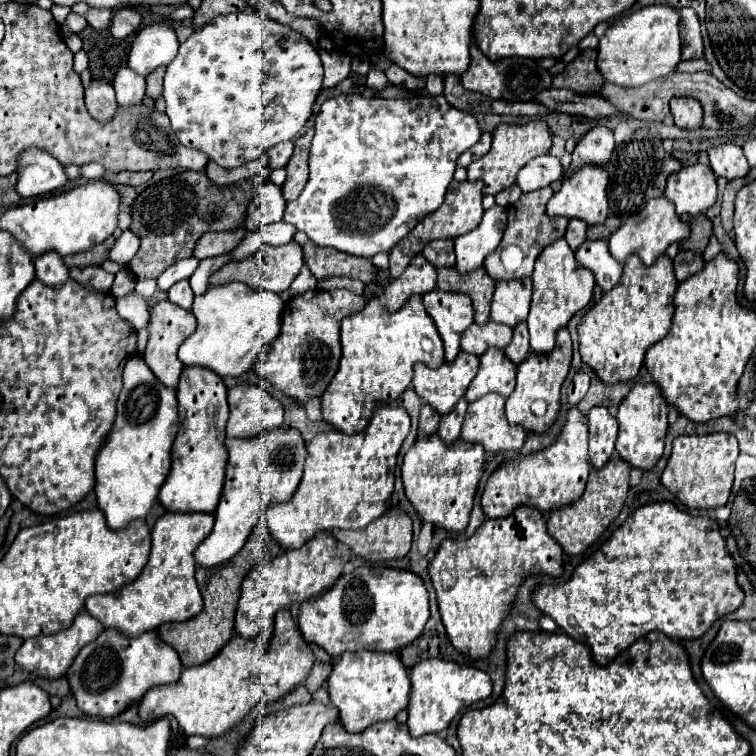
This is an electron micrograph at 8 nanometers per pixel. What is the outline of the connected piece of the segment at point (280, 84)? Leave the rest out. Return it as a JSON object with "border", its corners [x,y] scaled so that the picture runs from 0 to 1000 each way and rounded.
{"border":[[[323,13],[317,19],[288,21],[288,26],[259,40],[238,58],[235,74],[222,85],[217,101],[220,153],[243,193],[270,201],[294,222],[315,222],[339,212],[354,196],[389,185],[413,153],[423,116],[426,82],[418,63],[381,34],[349,19]]]}

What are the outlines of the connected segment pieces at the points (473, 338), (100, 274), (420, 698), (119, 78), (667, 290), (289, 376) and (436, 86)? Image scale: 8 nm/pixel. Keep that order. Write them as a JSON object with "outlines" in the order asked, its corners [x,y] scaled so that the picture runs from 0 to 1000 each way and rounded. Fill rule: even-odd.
{"outlines":[[[[646,426],[638,434],[632,434],[632,429],[624,429],[614,439],[608,460],[611,460],[611,466],[638,471],[646,460],[667,463],[675,455],[675,447],[677,447],[677,437],[664,431],[664,429]]],[[[132,352],[124,354],[95,354],[93,368],[103,376],[124,384],[124,386],[143,386],[151,373],[151,362],[138,360]]],[[[582,870],[553,876],[542,889],[542,899],[545,899],[545,915],[542,915],[540,955],[537,955],[542,974],[593,966],[595,955],[608,939],[624,934],[627,929],[643,926],[651,918],[651,902],[643,889],[606,881],[601,876],[590,876]]],[[[159,90],[151,101],[151,119],[156,140],[180,140],[188,138],[188,130],[193,127],[193,106],[180,95],[172,95],[172,90]]],[[[833,339],[820,373],[775,413],[765,431],[765,463],[770,479],[778,481],[799,508],[828,508],[844,497],[854,463],[886,437],[894,381],[897,373],[884,339],[876,339],[865,354],[849,354],[849,349]]],[[[410,384],[378,399],[373,437],[360,452],[360,463],[341,481],[344,497],[392,534],[405,534],[413,526],[423,526],[450,484],[450,426],[458,418],[474,415],[481,402],[484,397],[463,384]]],[[[569,101],[563,103],[563,122],[569,127],[582,127],[587,124],[587,106],[582,101]]]]}

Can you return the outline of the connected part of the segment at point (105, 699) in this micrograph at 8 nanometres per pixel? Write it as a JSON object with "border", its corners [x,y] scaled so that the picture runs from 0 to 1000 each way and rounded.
{"border":[[[138,833],[124,849],[106,860],[90,884],[87,897],[108,944],[122,950],[151,950],[172,931],[185,929],[198,910],[235,902],[238,889],[241,878],[235,865],[214,849],[206,836],[167,844],[153,833]]]}

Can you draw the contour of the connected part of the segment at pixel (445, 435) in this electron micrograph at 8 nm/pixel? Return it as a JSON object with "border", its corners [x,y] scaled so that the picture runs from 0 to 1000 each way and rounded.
{"border":[[[611,526],[606,532],[606,540],[595,548],[595,550],[585,550],[582,556],[582,566],[579,566],[579,577],[585,579],[587,587],[601,587],[608,579],[608,569],[611,569],[611,558],[616,550],[616,529]]]}

